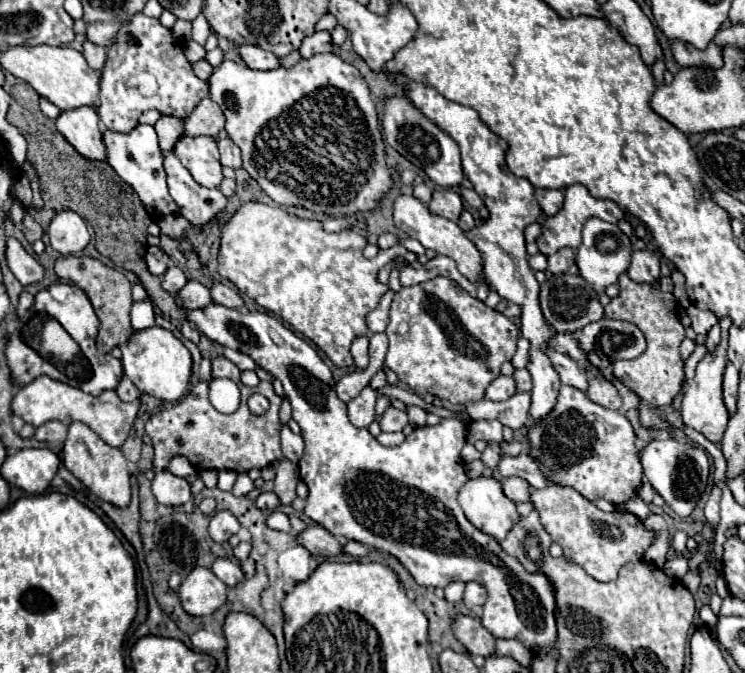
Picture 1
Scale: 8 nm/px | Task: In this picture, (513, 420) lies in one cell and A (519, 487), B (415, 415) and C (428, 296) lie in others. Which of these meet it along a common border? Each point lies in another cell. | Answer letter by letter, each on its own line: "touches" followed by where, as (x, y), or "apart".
A: apart
B: apart
C: touches (472, 401)

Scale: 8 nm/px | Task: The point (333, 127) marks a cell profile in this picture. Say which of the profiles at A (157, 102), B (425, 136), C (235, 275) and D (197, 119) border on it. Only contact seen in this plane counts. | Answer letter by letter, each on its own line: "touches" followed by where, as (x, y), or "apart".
A: touches (208, 87)
B: touches (381, 132)
C: touches (279, 205)
D: touches (219, 108)

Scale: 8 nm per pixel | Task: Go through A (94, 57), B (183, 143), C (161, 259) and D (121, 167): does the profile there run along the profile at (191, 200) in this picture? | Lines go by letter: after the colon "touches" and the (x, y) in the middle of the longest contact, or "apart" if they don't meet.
A: apart
B: touches (189, 172)
C: apart
D: touches (167, 183)

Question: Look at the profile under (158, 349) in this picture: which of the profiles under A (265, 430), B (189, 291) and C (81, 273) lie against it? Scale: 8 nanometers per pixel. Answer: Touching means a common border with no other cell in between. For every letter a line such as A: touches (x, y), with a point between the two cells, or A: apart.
A: touches (181, 397)
B: apart
C: touches (127, 339)

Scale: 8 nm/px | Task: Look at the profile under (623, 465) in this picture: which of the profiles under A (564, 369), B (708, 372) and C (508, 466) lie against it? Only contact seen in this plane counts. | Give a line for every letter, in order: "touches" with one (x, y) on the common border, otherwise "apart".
A: touches (574, 387)
B: apart
C: touches (538, 467)

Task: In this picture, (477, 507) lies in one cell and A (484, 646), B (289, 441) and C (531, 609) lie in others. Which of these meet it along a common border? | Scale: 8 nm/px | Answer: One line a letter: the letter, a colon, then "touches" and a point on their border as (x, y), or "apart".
A: apart
B: apart
C: touches (469, 520)

